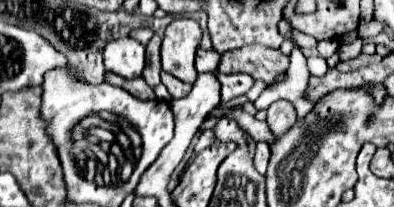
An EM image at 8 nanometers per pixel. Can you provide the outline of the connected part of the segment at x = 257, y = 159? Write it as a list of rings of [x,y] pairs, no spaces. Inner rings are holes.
[[[256,143],[255,155],[253,159],[254,167],[257,171],[265,177],[271,151],[267,143]]]

